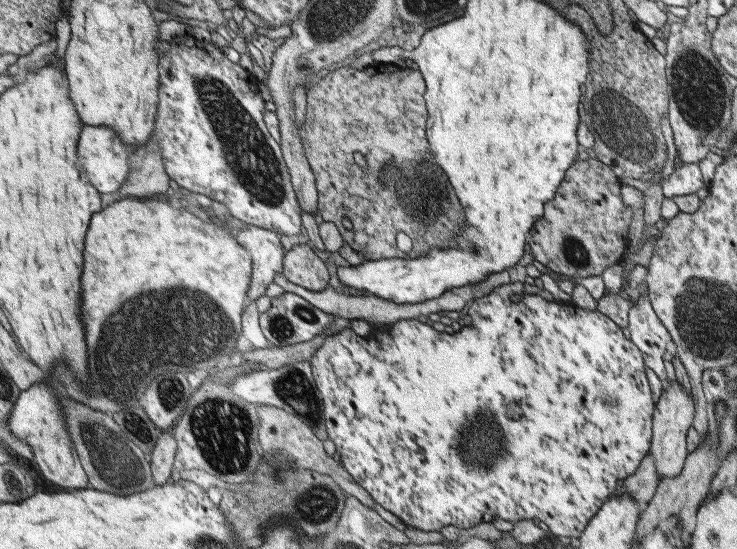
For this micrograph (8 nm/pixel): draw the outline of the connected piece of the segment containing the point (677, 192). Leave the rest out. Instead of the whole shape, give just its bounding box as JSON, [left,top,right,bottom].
[663,161,706,198]

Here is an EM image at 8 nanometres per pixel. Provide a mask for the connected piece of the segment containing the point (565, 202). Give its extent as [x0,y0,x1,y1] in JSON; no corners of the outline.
[530,157,632,278]

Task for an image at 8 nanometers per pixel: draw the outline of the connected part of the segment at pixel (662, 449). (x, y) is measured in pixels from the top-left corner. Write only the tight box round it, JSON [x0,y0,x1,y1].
[648,381,694,478]

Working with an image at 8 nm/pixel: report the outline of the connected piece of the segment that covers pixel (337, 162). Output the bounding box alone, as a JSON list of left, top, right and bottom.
[301,63,466,261]

